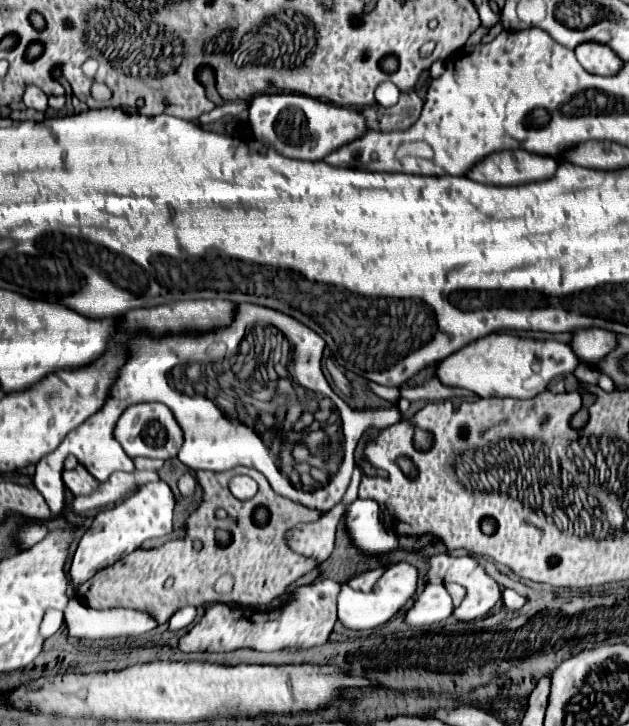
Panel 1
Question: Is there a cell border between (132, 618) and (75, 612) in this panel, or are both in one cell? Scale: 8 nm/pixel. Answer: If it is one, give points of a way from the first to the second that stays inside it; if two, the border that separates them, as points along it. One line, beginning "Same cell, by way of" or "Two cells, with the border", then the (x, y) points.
Same cell, by way of (76, 613)

